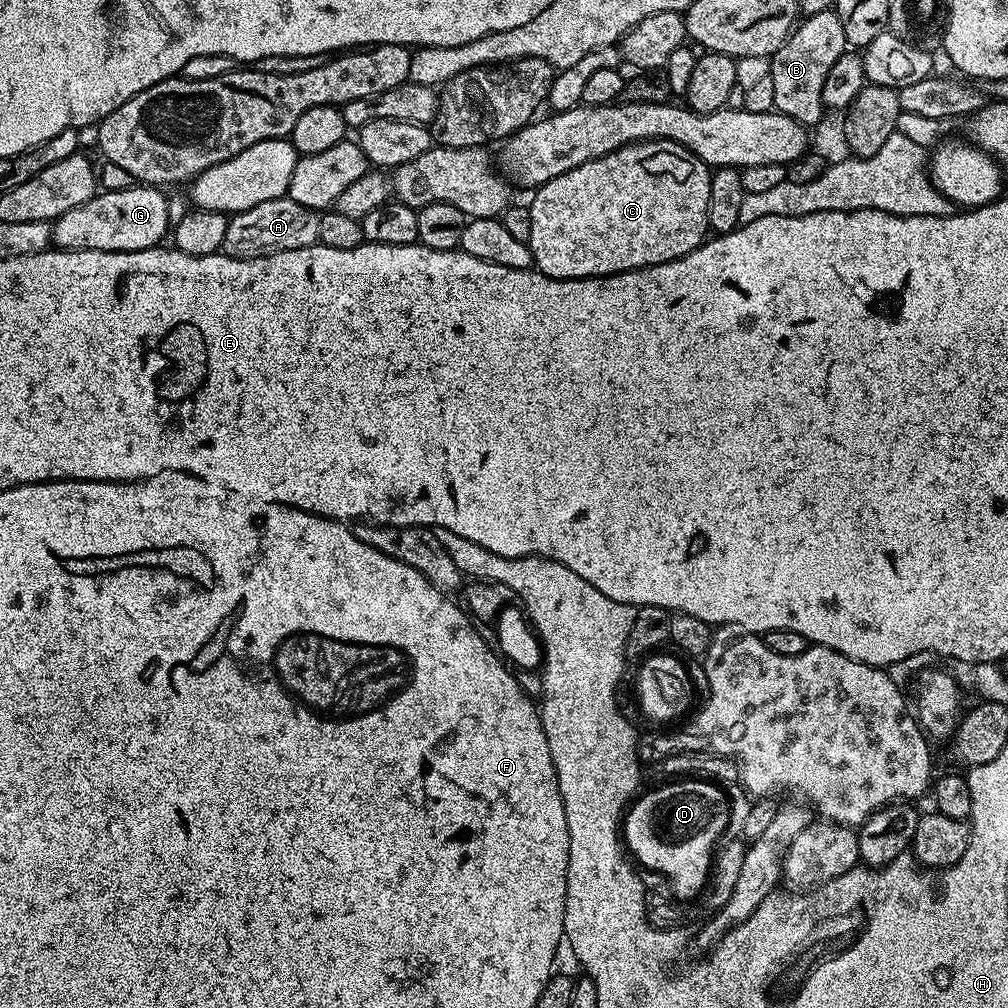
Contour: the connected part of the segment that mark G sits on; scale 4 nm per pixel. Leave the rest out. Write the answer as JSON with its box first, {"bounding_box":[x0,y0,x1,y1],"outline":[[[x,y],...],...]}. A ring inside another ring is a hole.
{"bounding_box":[52,186,169,252],"outline":[[[156,186],[116,188],[113,192],[101,191],[82,206],[66,210],[52,224],[52,242],[57,249],[106,250],[107,252],[137,252],[157,247],[169,235],[167,216],[168,196]]]}

